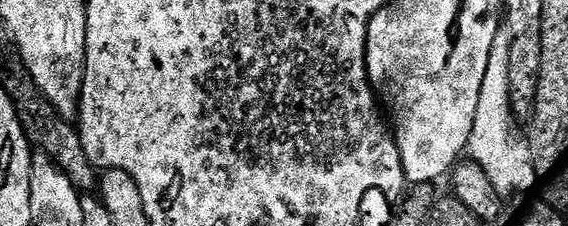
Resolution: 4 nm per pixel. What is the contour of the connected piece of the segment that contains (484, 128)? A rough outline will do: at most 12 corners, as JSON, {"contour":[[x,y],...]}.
{"contour":[[509,35],[488,58],[469,155],[503,198],[539,183],[510,133]]}

